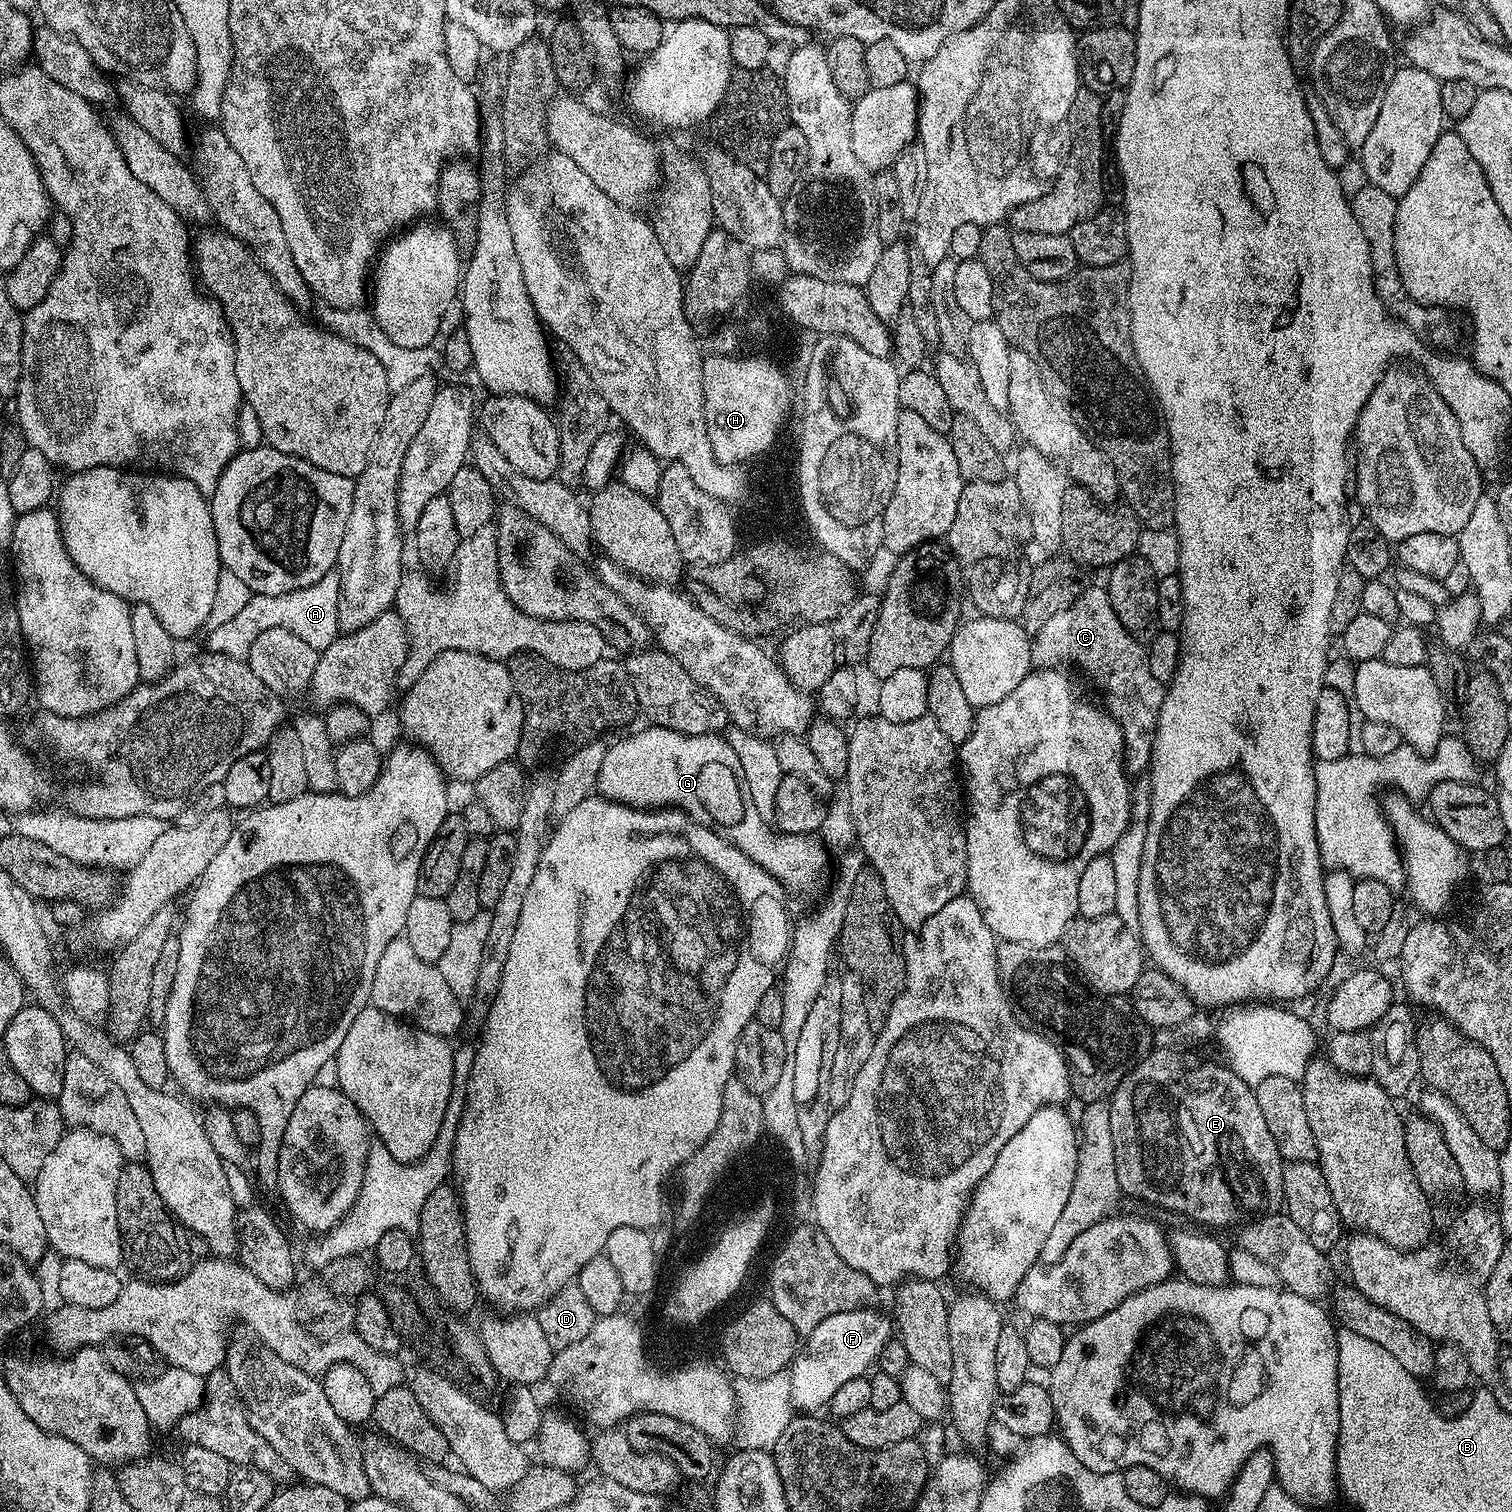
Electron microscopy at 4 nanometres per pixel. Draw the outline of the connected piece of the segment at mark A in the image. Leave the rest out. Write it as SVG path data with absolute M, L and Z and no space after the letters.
M333 570L327 572L314 586L306 586L302 590L290 590L290 594L274 594L273 596L253 595L246 606L230 622L223 623L218 629L207 633L207 651L227 656L247 657L250 646L254 646L254 638L266 630L290 630L290 634L298 634L302 642L314 646L318 650L329 648L341 635L338 622L338 594L340 593L340 573Z

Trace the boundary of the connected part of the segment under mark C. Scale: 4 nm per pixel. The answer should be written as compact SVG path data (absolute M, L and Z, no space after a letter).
M1085 587L1084 593L1073 604L1066 606L1066 610L1058 610L1058 614L1047 620L1042 630L1035 632L1031 641L1032 662L1036 668L1060 668L1068 666L1064 664L1073 664L1074 667L1081 668L1104 691L1103 703L1108 713L1120 723L1122 730L1124 771L1132 778L1140 778L1136 776L1143 772L1145 775L1152 767L1152 752L1156 749L1156 723L1162 710L1166 685L1154 678L1145 645L1135 640L1126 630L1126 626L1118 622L1118 614L1114 614L1114 606L1110 606L1107 587Z

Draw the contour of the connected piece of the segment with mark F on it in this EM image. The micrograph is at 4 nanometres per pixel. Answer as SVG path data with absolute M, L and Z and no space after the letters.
M876 1308L850 1310L846 1314L830 1314L812 1332L790 1365L790 1398L793 1409L812 1414L823 1409L834 1398L834 1393L850 1378L865 1375L877 1363L882 1346L893 1339L894 1324Z

